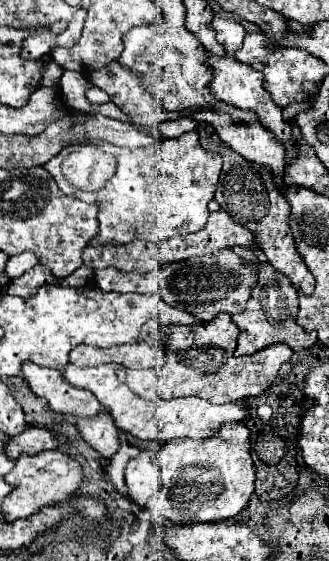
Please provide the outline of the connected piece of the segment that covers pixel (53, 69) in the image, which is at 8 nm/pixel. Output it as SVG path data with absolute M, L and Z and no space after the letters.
M54 60L48 62L48 64L44 64L44 66L42 66L42 78L40 78L38 88L42 88L42 86L58 88L58 78L62 76L62 72L64 72L64 70L62 70L60 64L56 64Z

